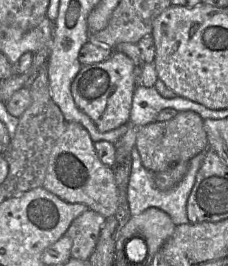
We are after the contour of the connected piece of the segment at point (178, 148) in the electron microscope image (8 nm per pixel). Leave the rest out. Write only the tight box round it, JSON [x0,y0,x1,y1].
[135,111,208,173]

